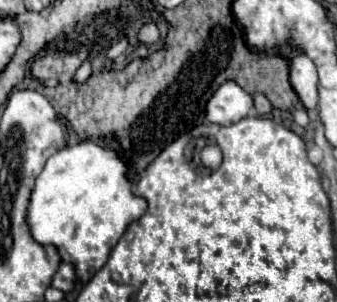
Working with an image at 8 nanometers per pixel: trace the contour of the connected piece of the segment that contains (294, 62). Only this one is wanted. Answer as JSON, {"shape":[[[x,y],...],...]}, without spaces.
{"shape":[[[295,55],[289,59],[289,81],[305,109],[317,107],[317,69],[307,55]]]}

